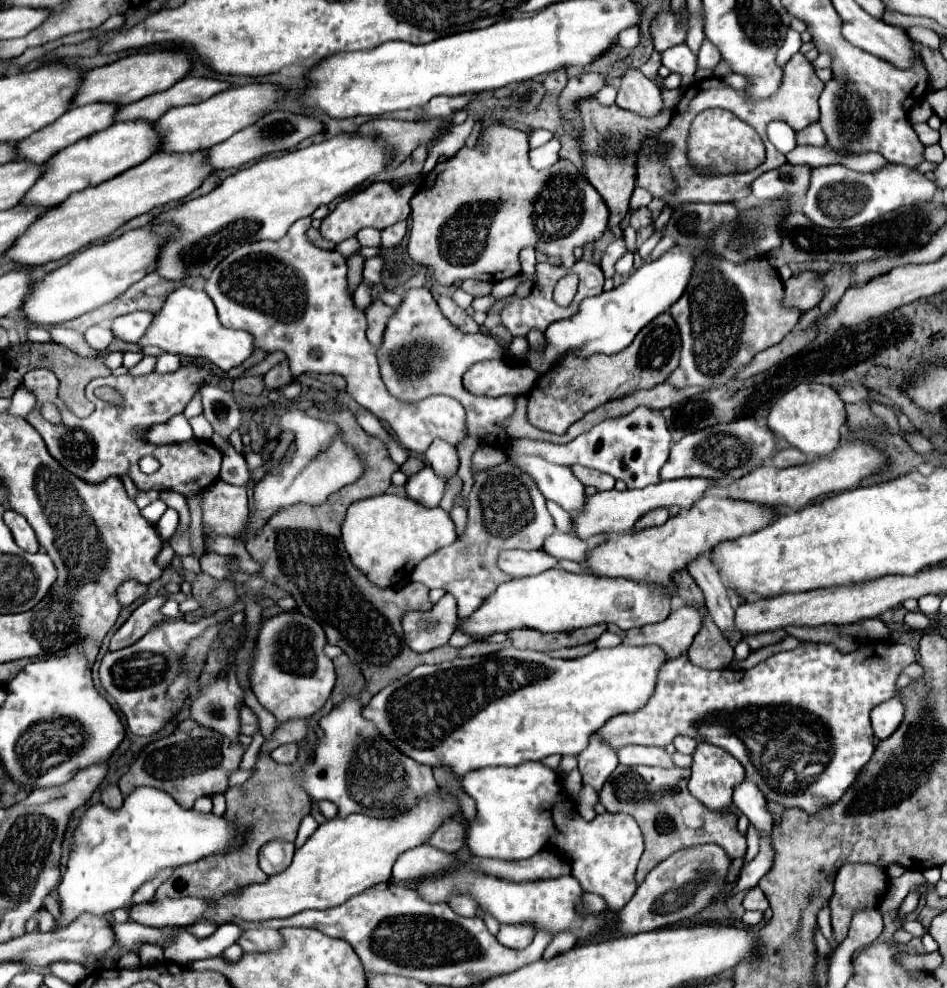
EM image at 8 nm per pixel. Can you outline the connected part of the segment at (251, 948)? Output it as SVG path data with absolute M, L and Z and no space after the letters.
M250 929L242 933L238 943L242 945L244 953L270 953L280 949L280 945L284 945L284 939L280 931L274 929Z

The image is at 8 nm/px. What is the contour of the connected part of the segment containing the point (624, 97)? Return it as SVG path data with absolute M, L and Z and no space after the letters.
M626 69L618 89L616 105L644 117L652 117L662 109L660 87L656 87L644 73L640 73L640 69Z

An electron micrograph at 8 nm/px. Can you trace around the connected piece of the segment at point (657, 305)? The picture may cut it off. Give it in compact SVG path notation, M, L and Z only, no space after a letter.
M676 245L668 253L664 253L660 259L642 265L620 287L616 287L612 291L604 291L598 297L584 299L578 315L574 315L572 319L556 321L546 329L544 355L530 351L528 365L532 369L536 369L536 373L540 375L540 373L546 373L556 361L560 361L566 351L572 351L580 357L588 357L592 353L612 355L612 353L626 349L644 325L648 325L660 313L666 313L682 297L682 293L692 277L692 271L696 265L694 261L696 261L694 247Z

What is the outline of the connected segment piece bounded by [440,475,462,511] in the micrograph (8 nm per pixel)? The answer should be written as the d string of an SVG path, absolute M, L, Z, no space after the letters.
M450 475L450 477L444 477L444 479L446 479L446 491L444 491L444 497L440 501L440 507L444 507L444 511L450 511L456 493L462 487L462 481L460 481L458 475Z

